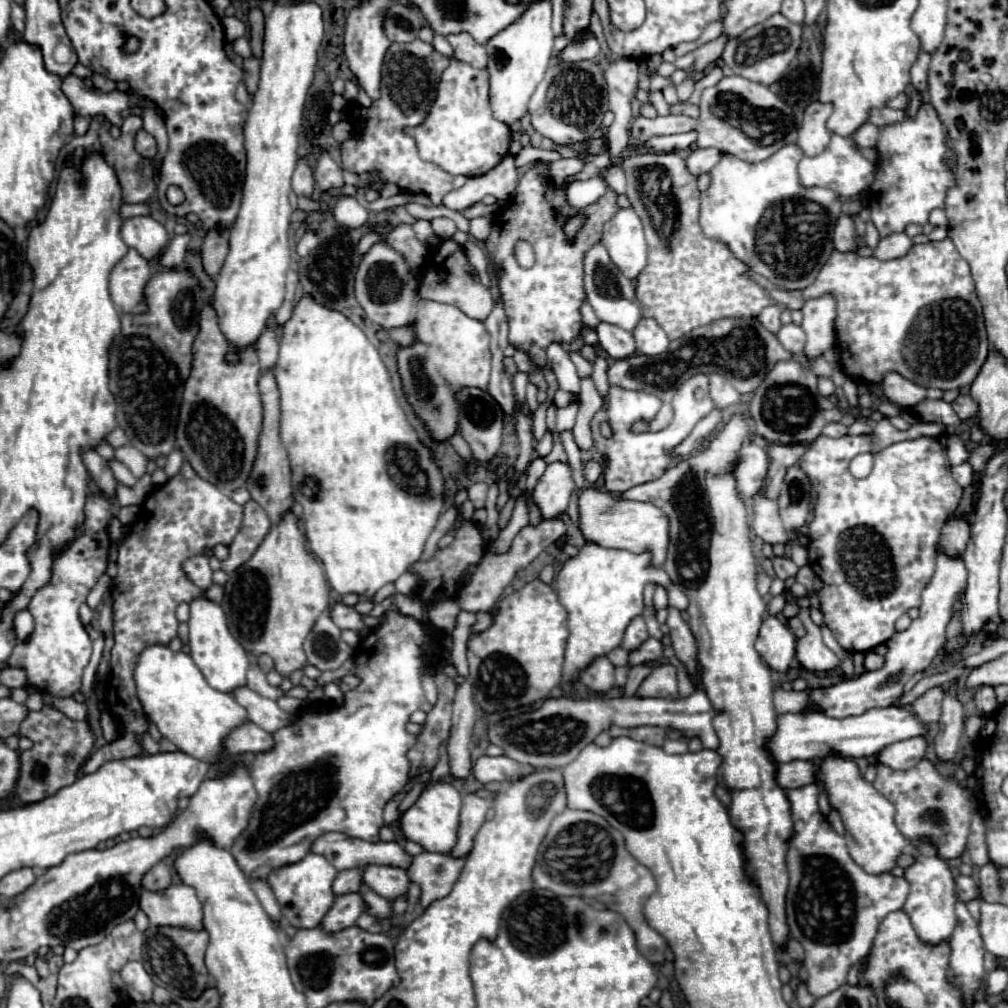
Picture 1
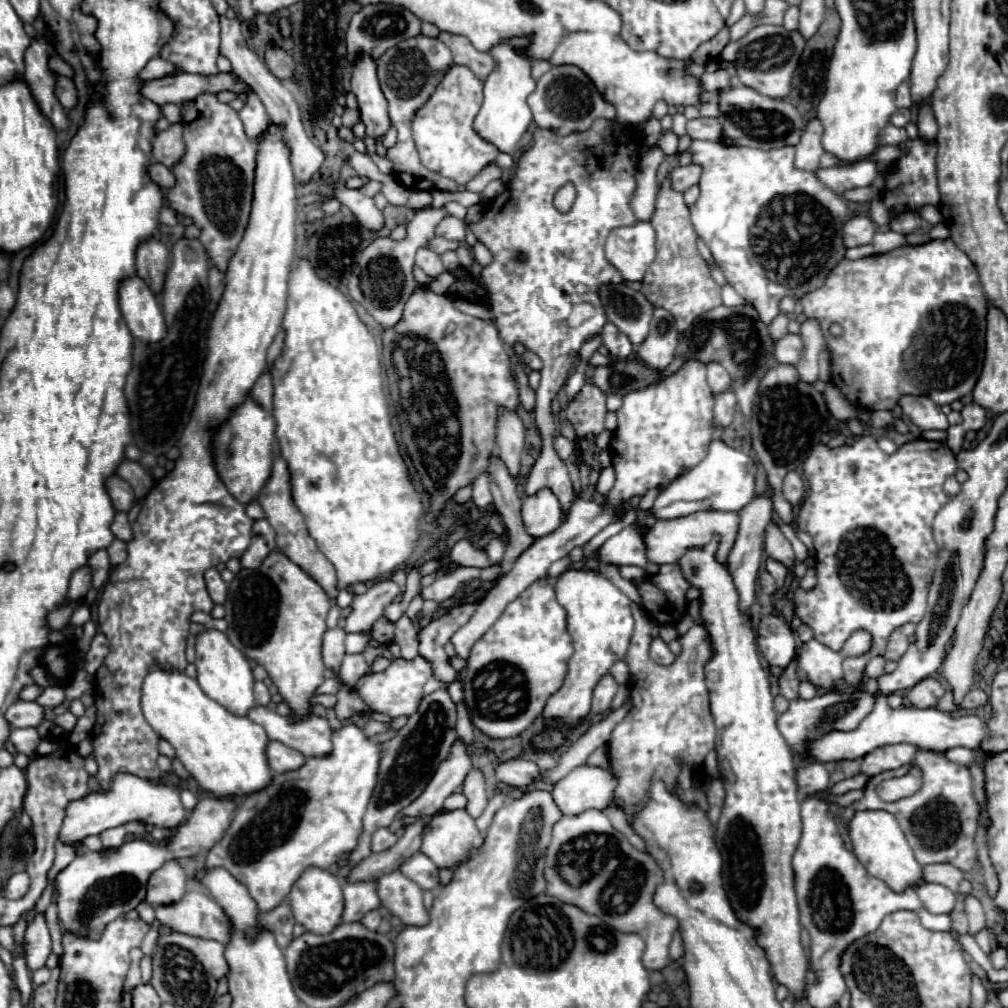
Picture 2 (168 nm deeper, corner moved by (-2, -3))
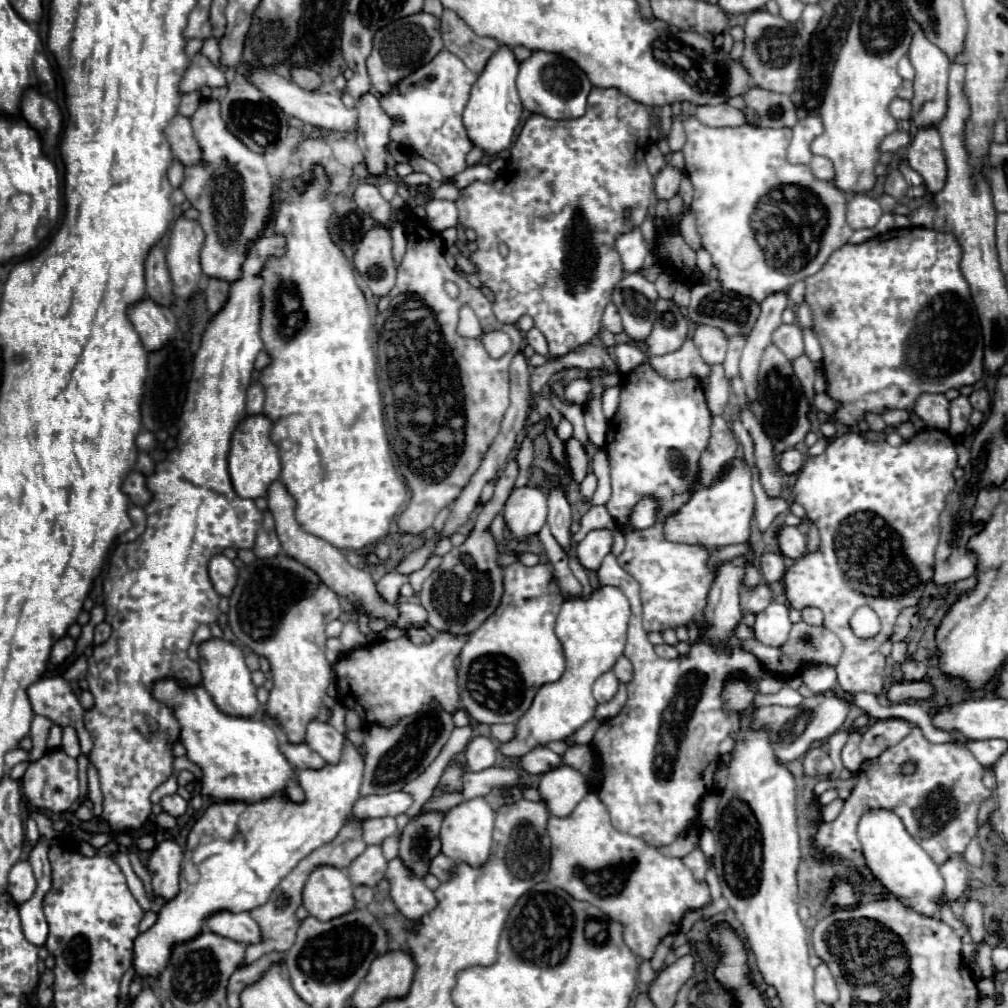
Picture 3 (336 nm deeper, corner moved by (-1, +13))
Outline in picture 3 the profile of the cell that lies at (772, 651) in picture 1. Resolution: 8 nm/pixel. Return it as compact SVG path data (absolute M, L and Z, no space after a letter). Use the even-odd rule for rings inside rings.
M771 602L763 612L755 616L755 638L765 646L781 646L789 638L791 620L789 608L779 602Z

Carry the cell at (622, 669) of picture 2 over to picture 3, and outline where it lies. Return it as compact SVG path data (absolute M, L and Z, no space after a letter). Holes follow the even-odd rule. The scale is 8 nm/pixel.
M621 656L621 658L617 660L617 664L613 666L613 672L615 672L615 676L617 676L617 678L619 678L623 684L631 682L633 668L631 668L631 662L629 662L625 656Z

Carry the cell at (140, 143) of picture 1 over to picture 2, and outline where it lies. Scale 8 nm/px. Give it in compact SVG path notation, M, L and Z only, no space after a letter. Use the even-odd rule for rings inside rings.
M170 124L170 128L156 132L152 140L152 156L156 162L172 168L184 154L182 124Z

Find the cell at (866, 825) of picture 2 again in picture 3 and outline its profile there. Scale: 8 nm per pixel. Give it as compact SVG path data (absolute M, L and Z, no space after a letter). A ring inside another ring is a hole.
M873 810L861 818L857 834L867 866L875 878L879 878L895 898L903 900L911 912L935 916L943 904L943 878L931 856L927 856L927 852L923 852L923 848L907 834L903 822L893 812Z

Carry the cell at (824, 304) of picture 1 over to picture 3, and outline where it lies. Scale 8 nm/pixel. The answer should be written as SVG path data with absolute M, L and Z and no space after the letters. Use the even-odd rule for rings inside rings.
M803 354L797 360L793 360L795 376L799 376L799 382L803 384L803 392L807 392L807 398L813 398L813 380L815 380L815 366L813 362Z

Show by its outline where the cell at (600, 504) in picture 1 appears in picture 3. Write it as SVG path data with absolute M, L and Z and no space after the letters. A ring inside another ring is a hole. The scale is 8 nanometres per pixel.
M743 458L731 460L723 476L711 484L703 486L695 496L665 522L665 536L671 542L685 544L705 544L705 546L729 546L747 542L751 536L751 522L755 514L755 496L751 490L751 470Z

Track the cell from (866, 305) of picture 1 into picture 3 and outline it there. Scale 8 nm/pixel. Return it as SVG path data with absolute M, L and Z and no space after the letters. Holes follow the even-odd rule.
M893 228L893 230L879 234L879 236L867 240L863 244L857 244L857 246L845 244L843 248L835 250L829 256L827 264L815 276L807 278L805 302L813 310L813 332L815 332L817 340L821 342L821 348L823 348L823 374L827 378L827 396L833 398L835 402L839 402L839 408L829 416L831 420L851 428L857 422L861 422L869 412L883 414L885 410L891 410L891 408L913 410L913 402L923 392L947 392L949 388L961 388L967 384L975 384L977 380L983 378L985 370L983 370L981 326L979 326L979 318L977 318L973 300L969 296L969 286L963 280L959 262L961 262L961 246L959 246L955 236L945 234L945 232L927 230L927 228L903 228L903 230Z

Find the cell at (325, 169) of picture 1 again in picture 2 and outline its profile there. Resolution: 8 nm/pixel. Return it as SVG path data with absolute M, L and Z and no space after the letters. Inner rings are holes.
M334 182L332 188L334 188L334 198L340 200L344 206L348 206L364 228L368 228L368 230L380 230L382 228L384 216L376 208L372 198L368 198L356 190L346 188L346 184L342 184L342 182Z

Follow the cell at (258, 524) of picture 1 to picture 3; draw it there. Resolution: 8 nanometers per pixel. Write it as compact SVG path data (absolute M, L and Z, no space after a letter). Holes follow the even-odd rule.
M265 512L265 520L263 520L261 528L259 528L259 534L257 534L257 542L255 542L253 552L259 558L275 558L275 556L281 554L281 544L279 544L279 538L275 534L271 512Z

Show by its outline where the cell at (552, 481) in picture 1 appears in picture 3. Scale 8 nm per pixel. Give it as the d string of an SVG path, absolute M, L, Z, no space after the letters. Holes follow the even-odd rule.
M515 488L503 510L505 526L515 540L535 536L547 520L547 496L539 488Z

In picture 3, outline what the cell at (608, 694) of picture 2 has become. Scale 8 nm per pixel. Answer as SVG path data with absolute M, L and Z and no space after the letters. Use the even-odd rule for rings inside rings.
M605 672L593 684L593 696L595 696L597 702L605 704L605 702L609 702L617 694L617 688L619 688L619 680L615 678L615 674L613 672Z

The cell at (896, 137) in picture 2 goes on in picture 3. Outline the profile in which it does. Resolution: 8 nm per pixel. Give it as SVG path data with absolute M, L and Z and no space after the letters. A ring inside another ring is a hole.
M895 98L895 100L891 102L889 112L891 112L893 118L897 118L897 120L907 120L909 114L911 114L911 102L905 100L905 98Z

